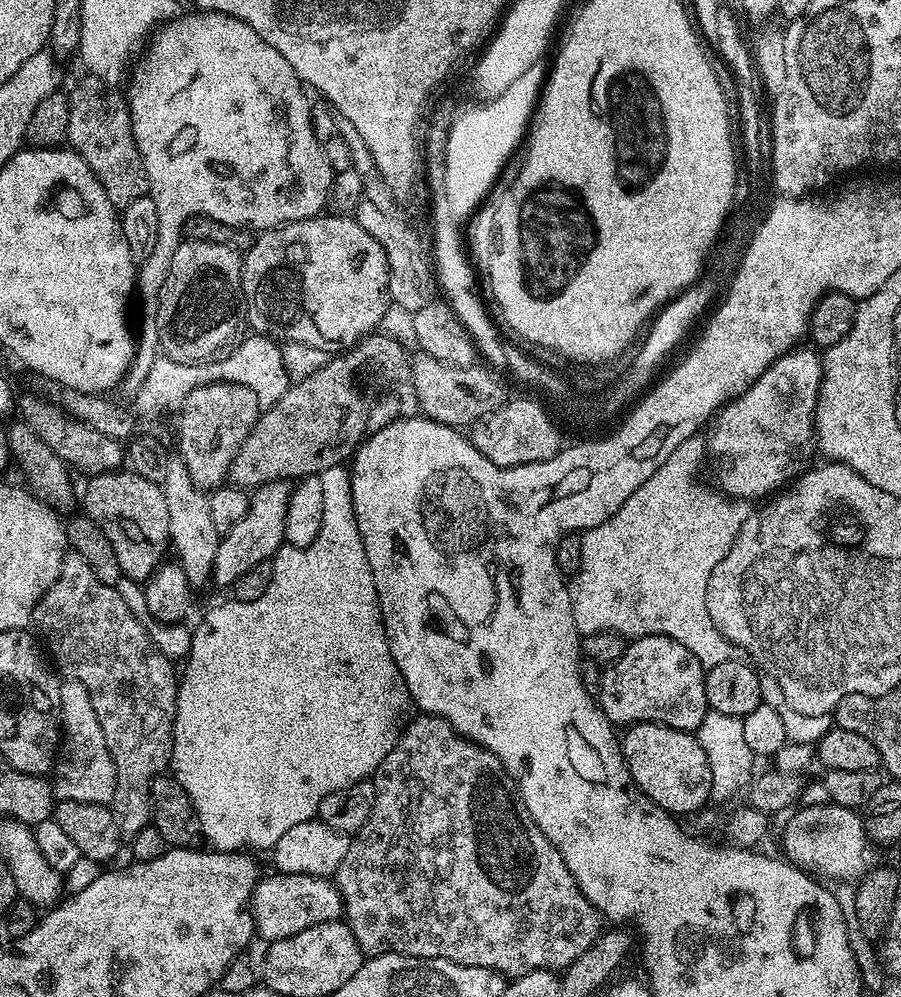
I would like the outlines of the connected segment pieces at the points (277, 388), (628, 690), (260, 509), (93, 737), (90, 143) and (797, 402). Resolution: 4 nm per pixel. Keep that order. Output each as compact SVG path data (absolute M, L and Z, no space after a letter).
M259 334L247 336L243 337L226 355L210 361L188 364L174 362L163 354L157 356L154 365L150 366L145 382L134 394L132 406L135 413L143 419L143 417L152 418L168 408L177 409L198 386L216 384L218 381L246 386L253 390L261 409L269 408L274 402L278 402L290 383L289 374L284 366L283 351L273 337Z
M638 636L629 643L618 662L603 669L598 680L598 703L604 717L616 726L665 724L695 733L710 710L705 671L682 642L669 636Z
M283 480L263 484L251 493L248 513L242 522L228 529L220 537L218 554L214 554L211 583L230 586L242 574L254 570L254 566L271 561L280 545L285 543L284 519L288 509L290 488Z
M65 679L61 683L60 726L62 739L50 773L53 797L57 801L111 805L116 785L116 764L106 746L102 722L98 722L98 714L94 714L94 702L90 702L90 694L82 682Z
M88 74L85 77L68 92L70 130L67 143L73 152L83 158L86 166L94 170L98 182L102 182L102 190L106 190L106 198L110 198L117 210L122 210L130 206L134 198L148 195L146 166L134 142L128 101L123 91L102 82L97 76Z
M797 346L778 358L742 395L729 400L711 421L712 433L706 436L706 448L711 455L712 452L716 455L716 464L720 467L719 487L729 497L745 502L771 497L809 467L808 459L818 448L816 404L820 401L820 385L824 383L824 361L815 347L804 347Z

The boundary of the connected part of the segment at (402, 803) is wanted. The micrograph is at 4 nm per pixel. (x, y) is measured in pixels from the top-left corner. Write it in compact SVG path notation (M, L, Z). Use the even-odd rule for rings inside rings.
M427 714L417 717L417 720L409 719L403 725L400 735L396 738L396 745L377 766L374 773L374 810L360 831L351 837L346 858L341 862L340 869L334 873L334 883L344 899L343 919L354 934L358 946L368 958L380 956L383 952L401 952L404 956L442 958L471 968L489 968L505 978L524 976L539 968L567 968L579 956L586 954L586 950L590 950L590 946L600 935L600 913L586 898L586 894L582 894L578 882L574 882L574 874L570 874L560 851L549 842L546 834L542 834L530 810L526 810L523 800L520 799L520 789L517 788L512 775L504 769L504 763L489 748L475 744L456 732L446 718Z

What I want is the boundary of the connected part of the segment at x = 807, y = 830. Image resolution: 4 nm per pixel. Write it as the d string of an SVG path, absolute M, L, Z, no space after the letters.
M823 803L812 804L789 818L784 828L783 855L813 873L821 872L816 873L821 877L833 876L836 882L859 881L878 863L878 848L864 828L864 816L855 808Z

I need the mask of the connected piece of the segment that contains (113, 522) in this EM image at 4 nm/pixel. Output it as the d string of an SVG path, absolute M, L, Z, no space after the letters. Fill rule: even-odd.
M109 470L100 472L87 481L84 488L83 515L88 516L110 538L114 554L118 558L120 575L129 582L146 582L154 574L159 564L165 563L170 552L170 510L166 506L166 494L163 487L155 480L147 480L131 470Z

